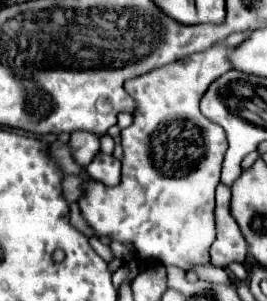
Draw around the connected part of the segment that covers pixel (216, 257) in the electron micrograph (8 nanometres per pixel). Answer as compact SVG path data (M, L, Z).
M223 184L217 188L217 208L215 208L215 220L217 220L217 238L211 244L211 264L227 268L231 262L245 262L247 256L247 242L231 216L229 210L231 190Z

